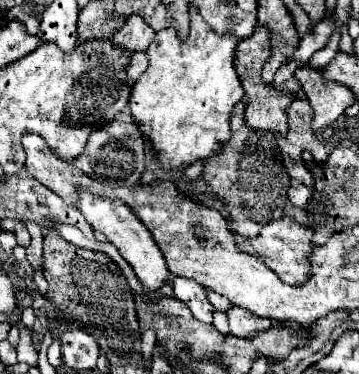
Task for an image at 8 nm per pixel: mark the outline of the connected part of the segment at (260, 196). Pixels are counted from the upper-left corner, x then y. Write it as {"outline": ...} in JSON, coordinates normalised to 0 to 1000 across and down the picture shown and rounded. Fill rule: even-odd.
{"outline":[[[666,273],[649,294],[643,348],[643,374],[627,380],[604,412],[571,428],[565,476],[582,487],[588,513],[632,540],[649,588],[643,615],[677,626],[682,636],[705,636],[721,626],[727,604],[788,578],[788,561],[805,540],[799,497],[811,471],[788,444],[766,358],[744,348],[710,348],[682,332],[682,273]],[[666,401],[677,401],[677,422],[666,422]]]}

